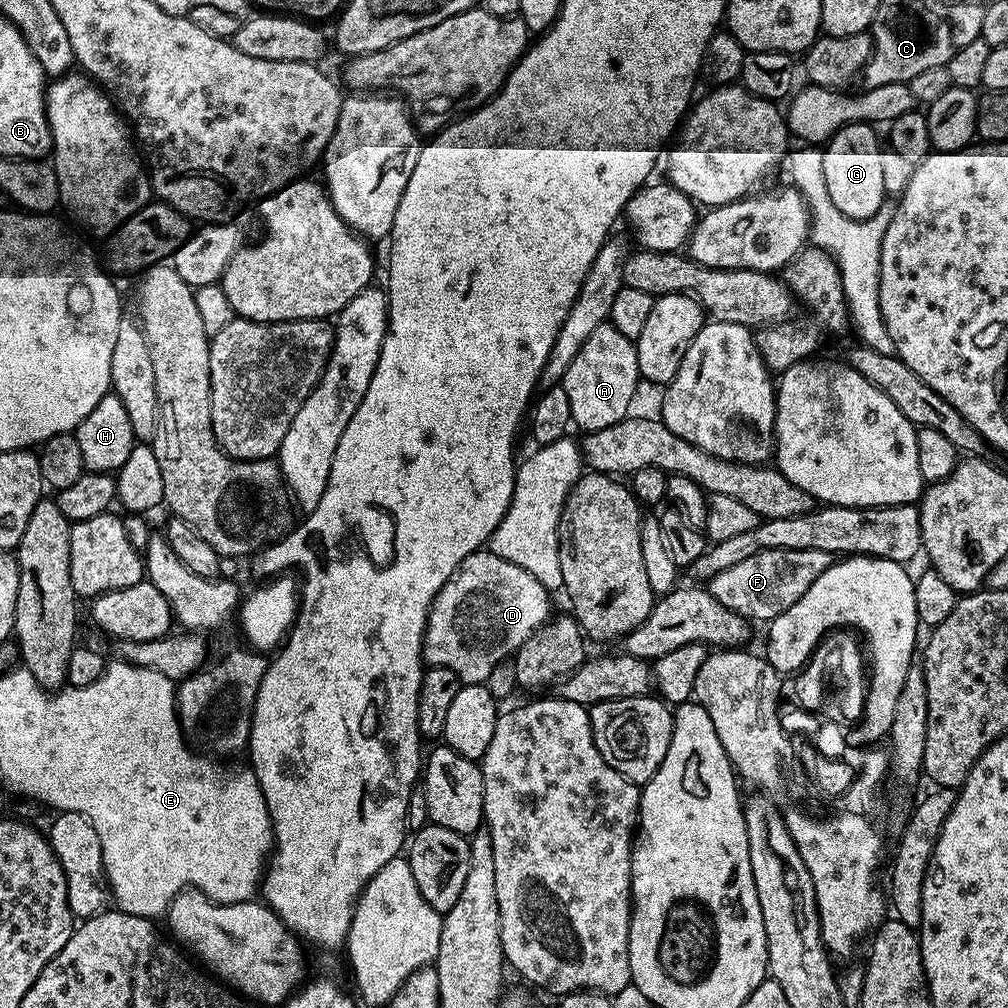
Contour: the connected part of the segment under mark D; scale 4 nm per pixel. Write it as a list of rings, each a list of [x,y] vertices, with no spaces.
[[[481,550],[470,554],[460,563],[460,571],[455,572],[442,586],[442,590],[432,600],[432,609],[428,611],[428,625],[424,631],[424,662],[428,666],[446,666],[458,674],[464,684],[483,684],[491,681],[492,671],[511,657],[544,624],[548,623],[553,611],[549,589],[526,574],[522,566],[498,558],[491,550]]]

